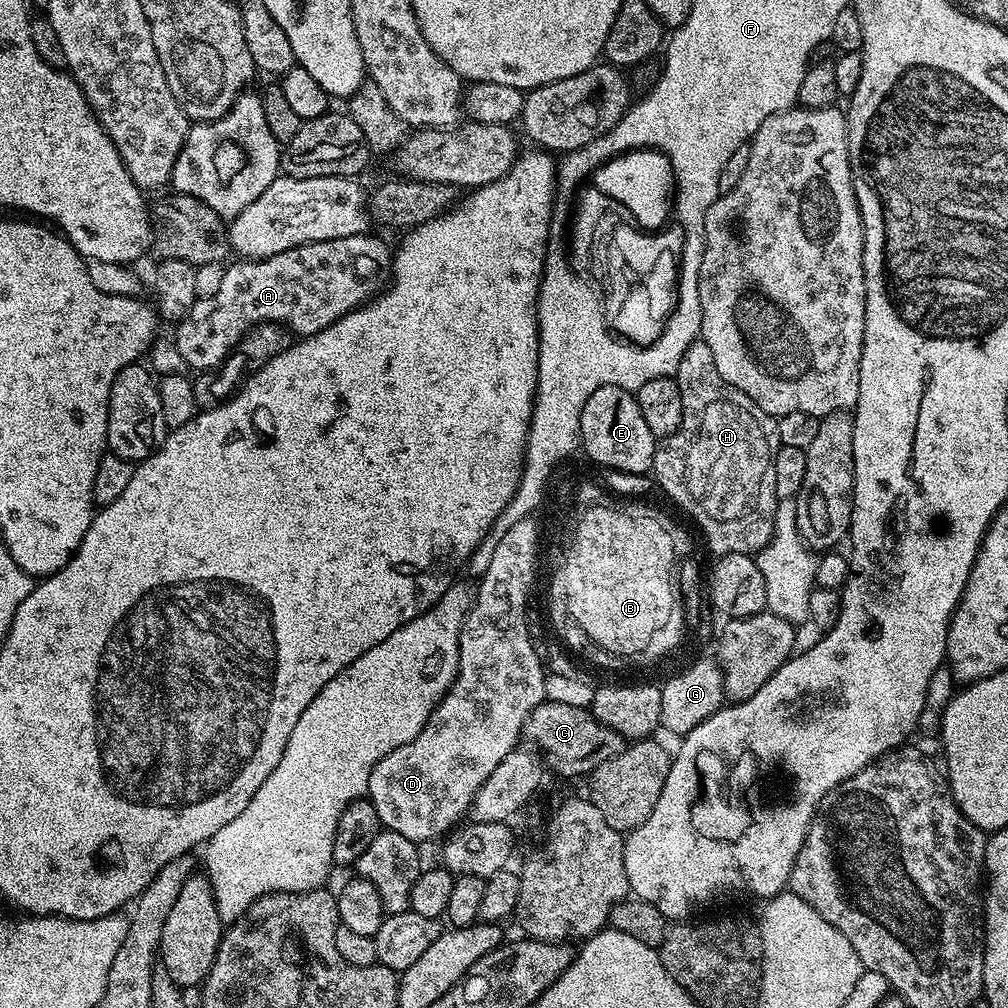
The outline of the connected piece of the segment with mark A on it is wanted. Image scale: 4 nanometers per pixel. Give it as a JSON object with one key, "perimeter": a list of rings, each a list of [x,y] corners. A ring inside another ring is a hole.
{"perimeter":[[[372,235],[319,240],[282,250],[282,254],[274,254],[270,258],[240,258],[235,261],[237,264],[229,263],[216,293],[197,298],[184,319],[175,325],[174,343],[178,354],[182,354],[193,373],[203,374],[219,368],[228,355],[236,351],[241,338],[259,324],[283,324],[296,338],[313,336],[318,334],[318,330],[326,330],[326,326],[338,322],[338,318],[379,296],[391,281],[393,249],[390,244],[388,248],[386,241]]]}

